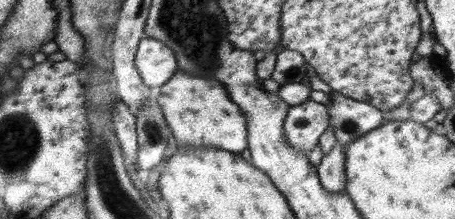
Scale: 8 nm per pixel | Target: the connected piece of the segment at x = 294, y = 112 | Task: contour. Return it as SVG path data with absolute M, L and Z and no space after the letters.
M308 99L299 105L290 106L283 123L285 140L308 154L319 143L319 137L328 126L327 106Z

